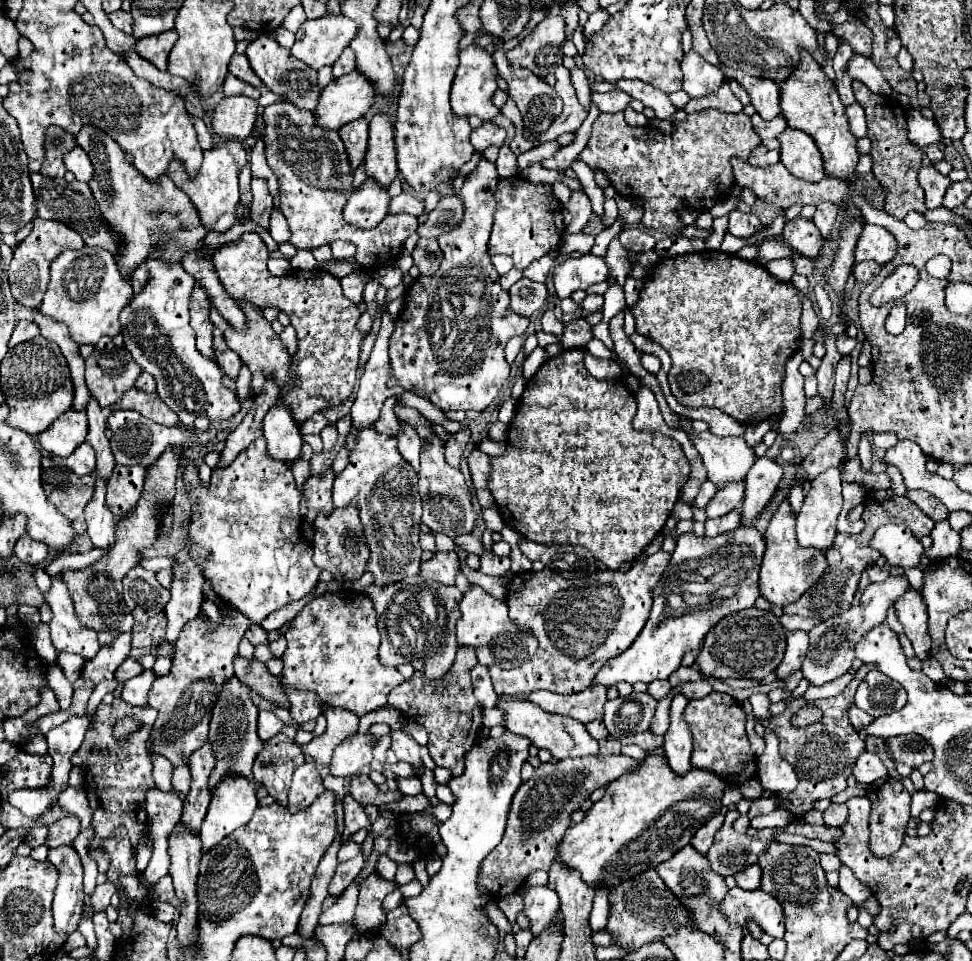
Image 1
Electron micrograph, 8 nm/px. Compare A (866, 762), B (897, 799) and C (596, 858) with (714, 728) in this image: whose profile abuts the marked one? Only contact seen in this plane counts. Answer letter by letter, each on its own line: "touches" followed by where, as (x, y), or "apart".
A: apart
B: apart
C: touches (714, 772)

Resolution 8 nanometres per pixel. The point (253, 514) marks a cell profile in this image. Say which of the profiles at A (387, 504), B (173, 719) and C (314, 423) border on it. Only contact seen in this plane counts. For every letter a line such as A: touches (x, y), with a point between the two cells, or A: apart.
A: apart
B: touches (242, 612)
C: apart

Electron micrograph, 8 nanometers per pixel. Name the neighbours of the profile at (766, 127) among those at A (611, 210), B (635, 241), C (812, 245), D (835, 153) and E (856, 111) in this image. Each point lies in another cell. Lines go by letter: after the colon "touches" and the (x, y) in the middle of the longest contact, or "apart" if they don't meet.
A: apart
B: apart
C: apart
D: touches (785, 118)
E: apart

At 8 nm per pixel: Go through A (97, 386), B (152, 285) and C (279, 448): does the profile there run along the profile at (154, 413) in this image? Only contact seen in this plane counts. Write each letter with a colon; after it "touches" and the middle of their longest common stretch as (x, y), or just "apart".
A: touches (121, 398)
B: touches (168, 405)
C: apart

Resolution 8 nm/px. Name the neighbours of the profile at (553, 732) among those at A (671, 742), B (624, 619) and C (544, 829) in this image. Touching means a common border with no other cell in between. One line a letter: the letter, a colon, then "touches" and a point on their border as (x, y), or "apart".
A: apart
B: touches (511, 695)
C: touches (576, 757)

